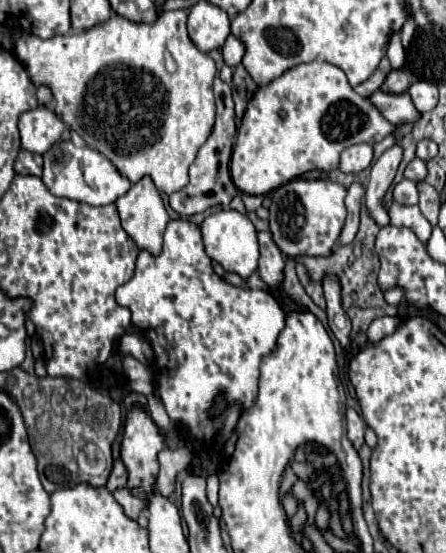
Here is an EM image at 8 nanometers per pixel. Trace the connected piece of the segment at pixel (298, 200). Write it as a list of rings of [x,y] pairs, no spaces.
[[[291,180],[279,188],[273,190],[271,194],[271,206],[269,206],[269,232],[273,236],[273,242],[277,244],[277,248],[291,258],[297,256],[329,256],[335,248],[335,244],[339,242],[339,234],[343,230],[345,224],[345,194],[347,190],[331,180]]]

